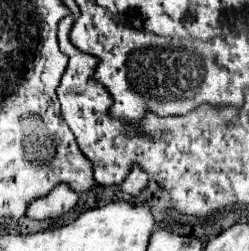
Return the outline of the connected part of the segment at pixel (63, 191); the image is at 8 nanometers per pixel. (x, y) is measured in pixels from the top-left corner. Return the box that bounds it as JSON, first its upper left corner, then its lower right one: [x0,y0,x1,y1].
[26,185,78,221]

